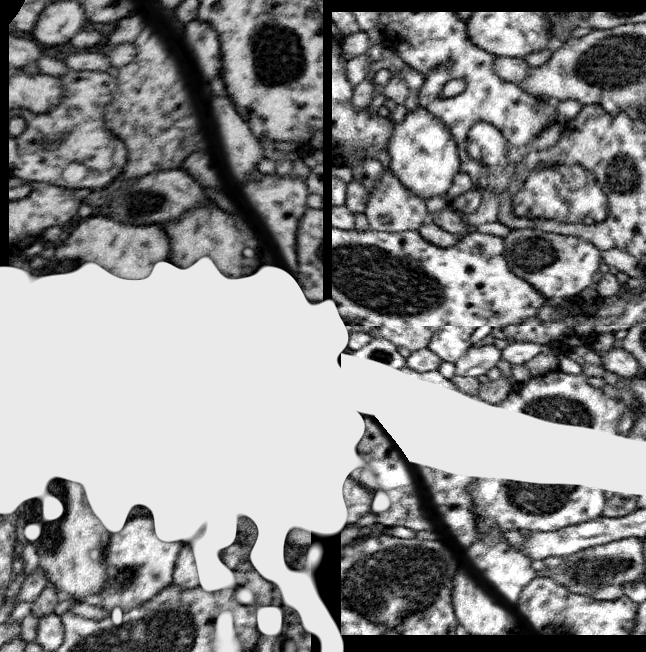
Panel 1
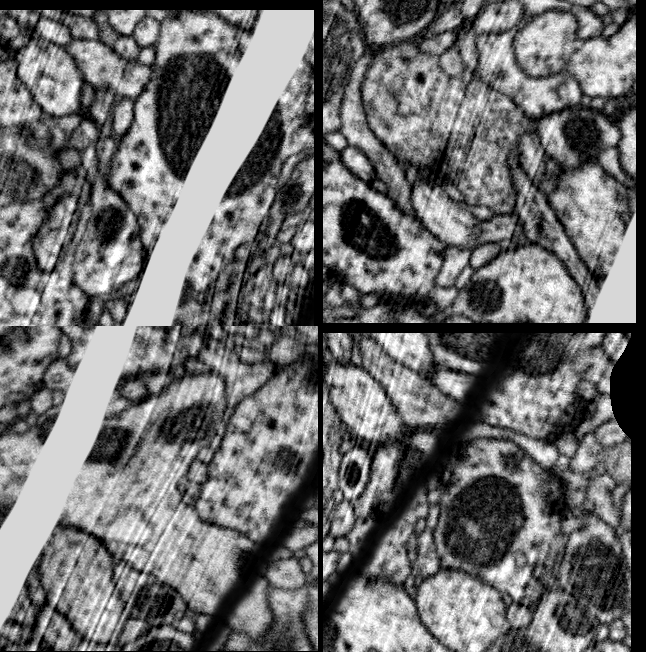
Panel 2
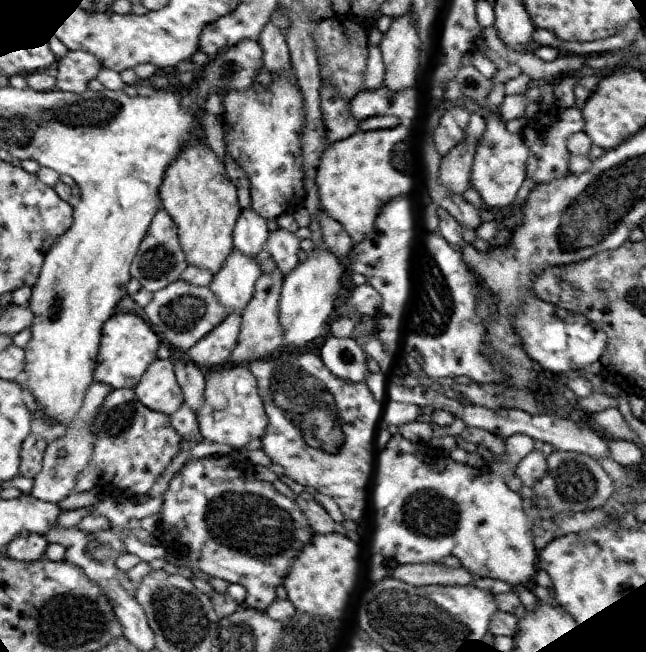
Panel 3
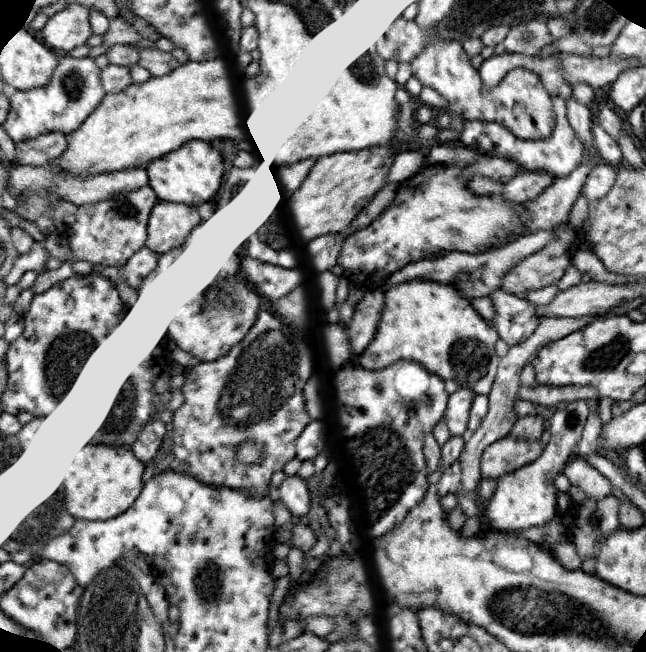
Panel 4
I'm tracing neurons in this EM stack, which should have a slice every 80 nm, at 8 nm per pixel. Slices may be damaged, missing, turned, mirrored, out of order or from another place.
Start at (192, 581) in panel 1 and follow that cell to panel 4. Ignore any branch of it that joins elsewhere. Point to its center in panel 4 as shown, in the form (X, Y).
(172, 224)

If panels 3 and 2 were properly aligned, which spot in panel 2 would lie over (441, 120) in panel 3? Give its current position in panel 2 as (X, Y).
(400, 318)

